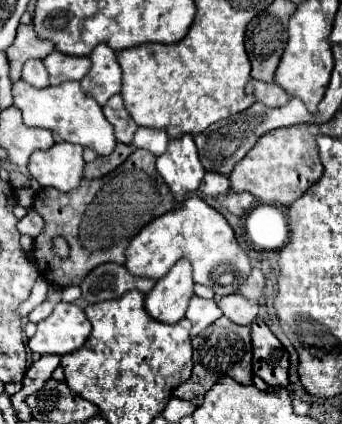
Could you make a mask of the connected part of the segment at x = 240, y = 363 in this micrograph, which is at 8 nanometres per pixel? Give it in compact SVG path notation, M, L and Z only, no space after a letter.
M220 317L214 321L206 331L202 331L198 337L192 339L194 347L194 369L186 383L178 385L174 389L174 397L186 399L194 405L202 405L204 395L220 377L232 377L234 381L242 385L252 383L252 339L250 339L250 327L236 325L228 317Z

